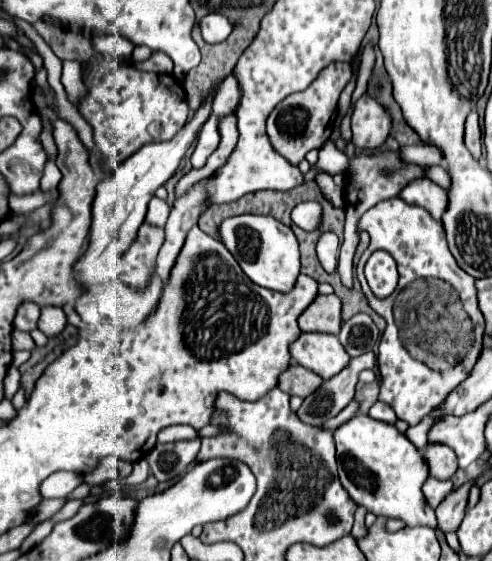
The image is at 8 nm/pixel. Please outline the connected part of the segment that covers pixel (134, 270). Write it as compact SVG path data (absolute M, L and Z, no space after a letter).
M142 224L136 242L122 258L122 282L134 288L142 288L150 280L150 272L156 266L158 250L164 242L164 230L150 224Z

